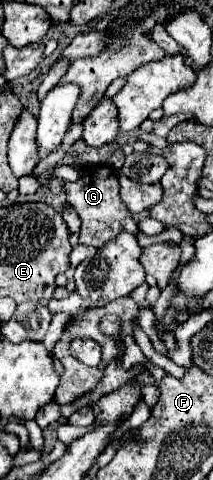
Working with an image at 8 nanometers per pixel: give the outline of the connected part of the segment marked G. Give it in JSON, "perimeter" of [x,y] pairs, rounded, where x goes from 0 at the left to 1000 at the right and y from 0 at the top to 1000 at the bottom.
{"perimeter":[[[408,344],[390,348],[399,365],[380,365],[362,377],[305,377],[296,381],[296,398],[305,398],[305,419],[296,419],[296,431],[315,435],[343,435],[362,440],[371,456],[380,456],[380,485],[371,485],[371,506],[380,510],[437,510],[437,515],[474,515],[512,502],[531,502],[531,494],[549,494],[559,485],[577,481],[606,481],[643,494],[643,506],[681,519],[690,510],[709,506],[746,506],[746,502],[822,502],[840,506],[859,485],[822,473],[784,473],[784,485],[756,485],[756,490],[728,490],[728,494],[690,494],[653,481],[653,473],[634,469],[624,452],[606,452],[606,444],[587,440],[587,427],[577,419],[559,415],[559,377],[549,377],[549,365],[531,356],[531,348],[512,344]]]}

